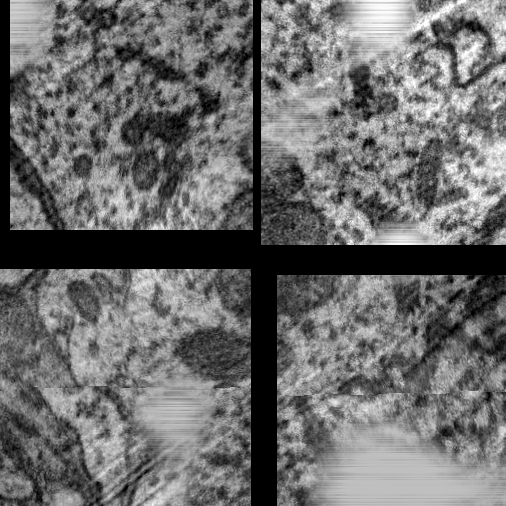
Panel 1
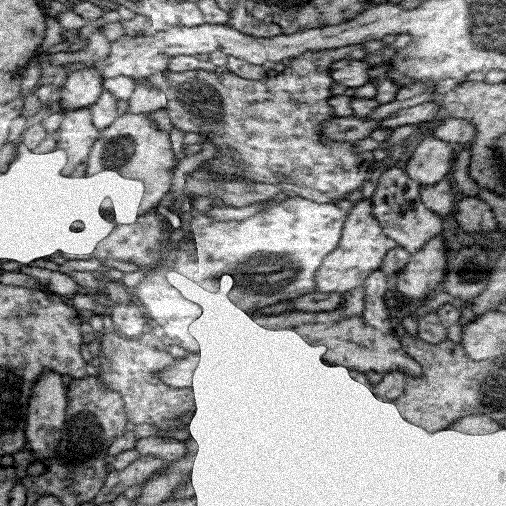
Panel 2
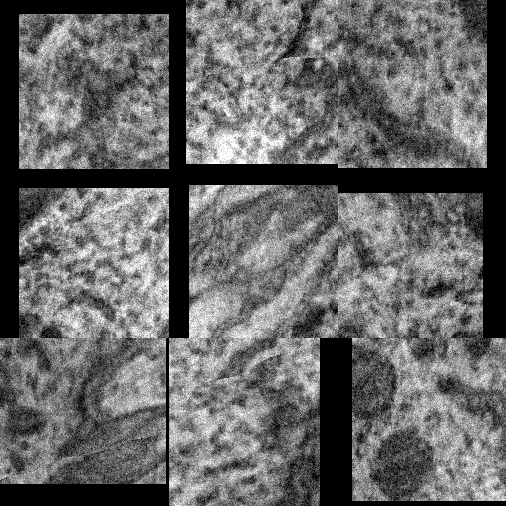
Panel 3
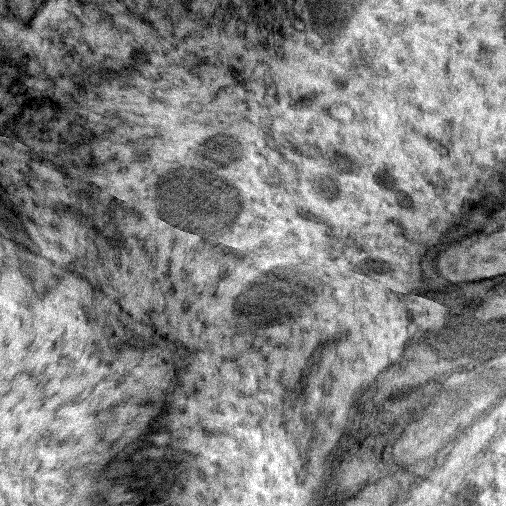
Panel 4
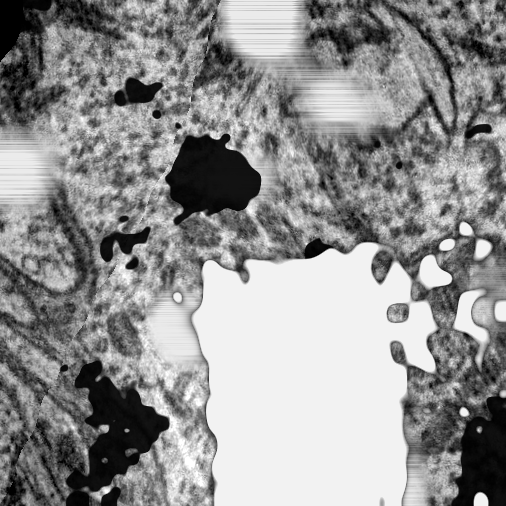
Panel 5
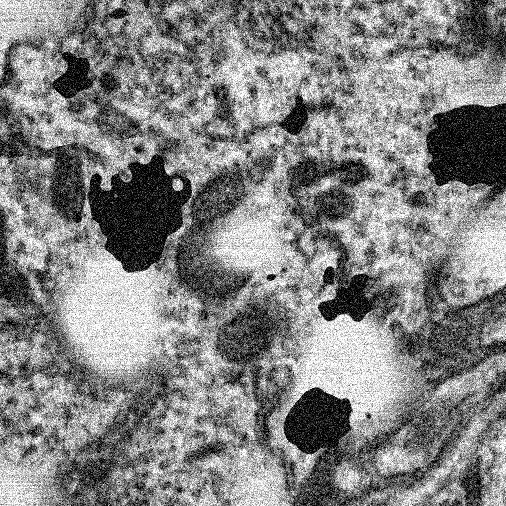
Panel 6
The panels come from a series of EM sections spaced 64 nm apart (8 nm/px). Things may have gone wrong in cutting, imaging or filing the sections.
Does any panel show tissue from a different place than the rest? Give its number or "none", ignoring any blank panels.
2

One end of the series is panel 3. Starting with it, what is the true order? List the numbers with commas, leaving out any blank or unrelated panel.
3, 4, 1, 6, 5

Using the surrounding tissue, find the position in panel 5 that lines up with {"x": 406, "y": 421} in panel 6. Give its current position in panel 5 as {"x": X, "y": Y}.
{"x": 83, "y": 443}

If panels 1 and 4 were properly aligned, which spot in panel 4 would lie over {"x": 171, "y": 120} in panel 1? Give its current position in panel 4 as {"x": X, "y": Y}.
{"x": 295, "y": 144}

